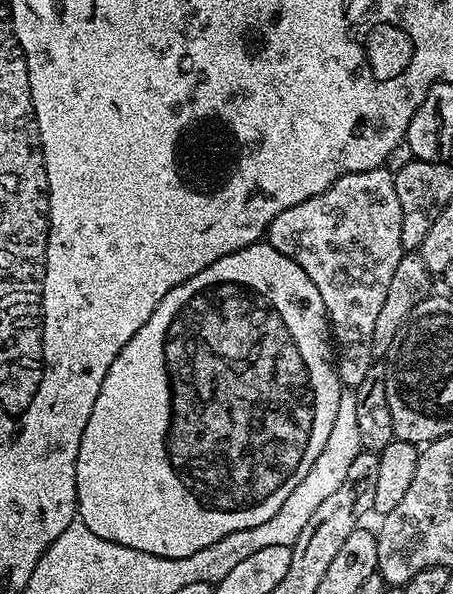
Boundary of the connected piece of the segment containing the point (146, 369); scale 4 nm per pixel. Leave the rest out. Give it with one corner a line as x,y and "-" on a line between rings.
265,240
253,242
247,248
236,250
215,260
215,264
203,268
203,272
191,276
191,280
171,288
171,292
167,292
167,296
163,296
163,300
159,300
159,304
155,308
155,312
151,312
147,324
143,324
143,328
139,328
139,332
135,332
135,336
131,336
131,340
127,340
127,344
121,349
119,356
115,356
111,368
107,368
103,388
99,388
95,408
91,408
91,420
87,420
87,428
83,432
83,440
79,444
77,514
80,521
84,522
87,528
91,528
91,532
95,532
95,536
103,536
103,540
111,540
115,544
123,544
127,548
151,552
155,556
182,558
191,556
191,552
199,552
199,548
207,548
211,544
215,544
215,540
223,540
223,536
227,536
231,532
239,532
243,528
255,528
255,524
263,524
263,520
271,520
271,516
275,516
275,512
279,512
279,508
283,508
283,500
287,500
287,496
291,496
291,492
295,492
295,484
299,484
299,480
303,480
303,476
307,476
307,472
311,472
319,452
323,452
323,444
327,444
327,436
331,436
331,424
335,424
335,412
339,412
342,389
341,380
337,376
337,367
331,361
331,327
329,319
325,317
323,296
319,296
319,288
315,288
315,284
311,284
311,276
307,276
307,272
303,272
303,268
299,268
299,264
295,264
295,260
283,256
283,252
279,252

